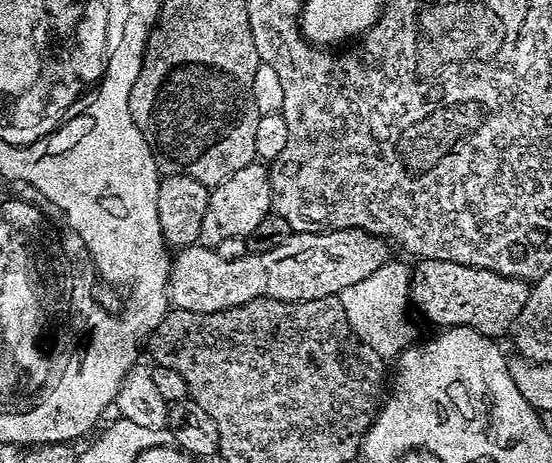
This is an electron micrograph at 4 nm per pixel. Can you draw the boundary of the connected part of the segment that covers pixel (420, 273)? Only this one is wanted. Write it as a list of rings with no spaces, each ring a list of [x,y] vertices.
[[[418,259],[416,261],[415,267],[411,272],[411,279],[409,282],[409,298],[414,309],[417,308],[430,320],[433,324],[441,324],[442,329],[446,328],[470,328],[475,330],[479,334],[484,336],[491,336],[494,338],[502,338],[501,336],[508,337],[510,333],[514,331],[519,314],[523,310],[523,306],[527,306],[527,298],[529,297],[530,285],[523,280],[516,280],[510,276],[504,276],[503,274],[495,274],[491,270],[483,270],[482,268],[472,268],[471,266],[463,266],[459,262],[447,262],[446,260],[422,260]]]

